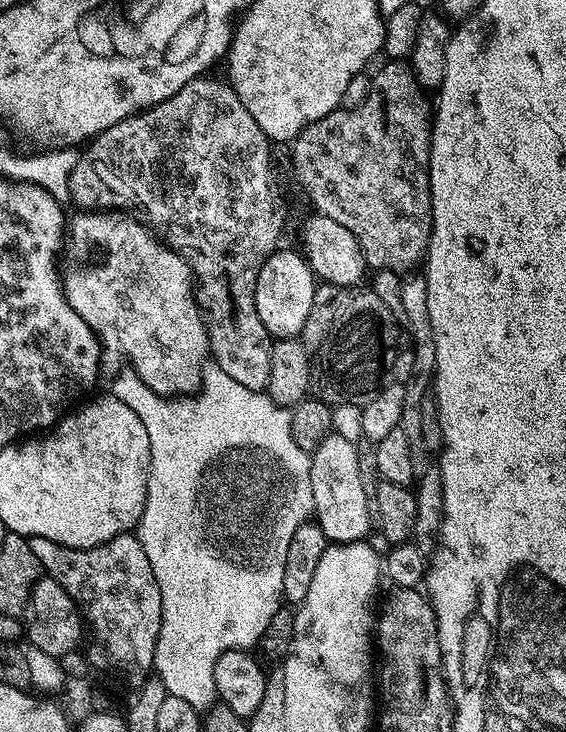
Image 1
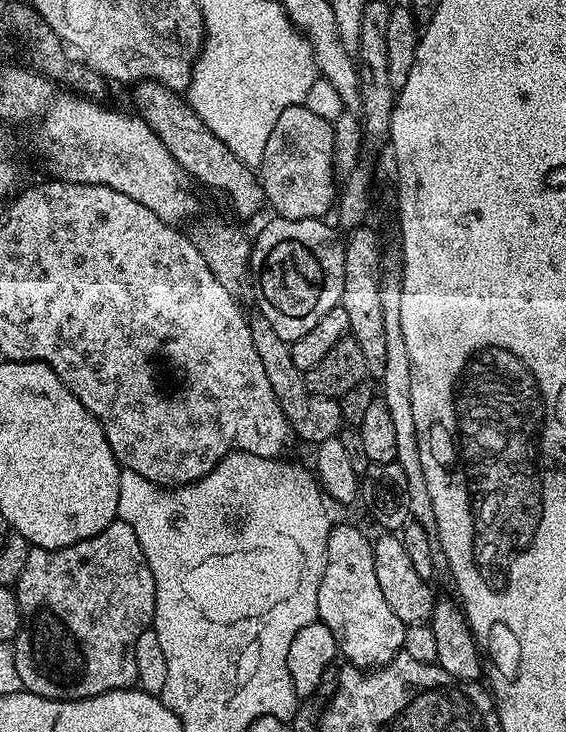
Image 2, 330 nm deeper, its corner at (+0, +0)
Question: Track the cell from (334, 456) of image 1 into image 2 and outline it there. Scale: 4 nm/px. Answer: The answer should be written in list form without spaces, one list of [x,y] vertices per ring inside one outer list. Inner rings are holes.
[[[333,523],[326,546],[326,566],[322,586],[318,586],[319,623],[330,626],[336,647],[349,665],[368,670],[388,664],[404,646],[404,629],[398,614],[386,606],[386,597],[378,587],[378,574],[374,574],[373,541],[364,537],[360,528],[352,524]]]

